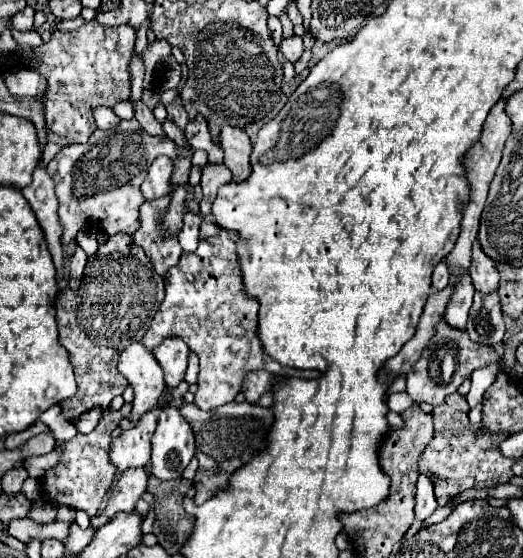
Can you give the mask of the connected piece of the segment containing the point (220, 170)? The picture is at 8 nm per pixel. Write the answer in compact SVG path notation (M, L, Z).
M207 164L203 168L203 176L201 176L201 188L203 188L203 200L201 200L201 216L203 218L211 218L211 204L213 198L217 196L217 190L225 184L231 182L231 174L227 170L227 166L223 164Z

